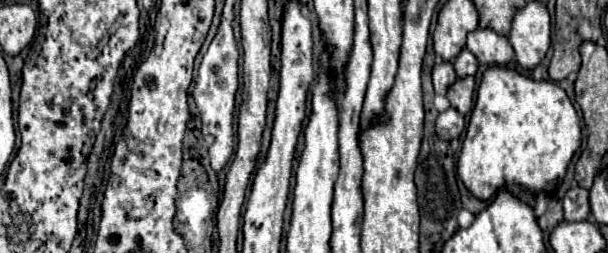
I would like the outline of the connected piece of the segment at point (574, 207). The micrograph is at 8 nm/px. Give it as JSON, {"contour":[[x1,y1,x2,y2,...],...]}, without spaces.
{"contour":[[573,187,563,197,565,221,587,221,589,219,589,191]]}

